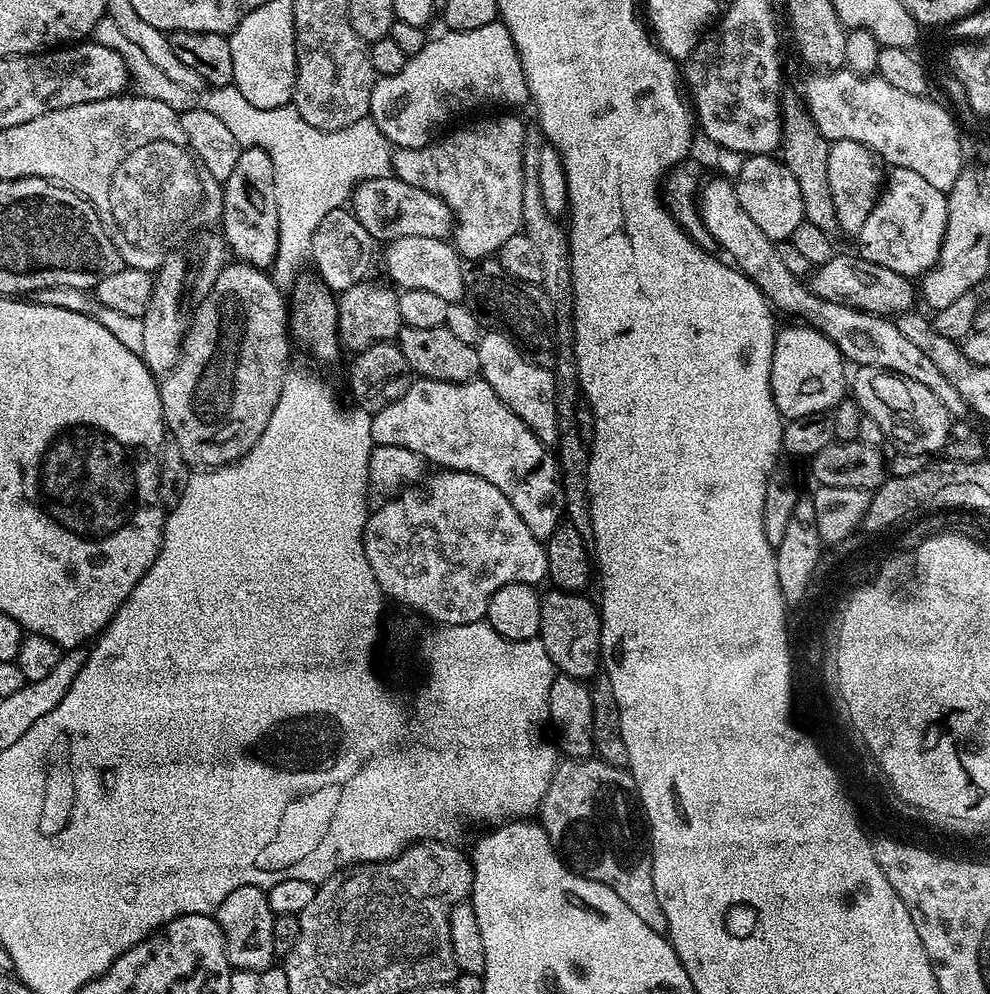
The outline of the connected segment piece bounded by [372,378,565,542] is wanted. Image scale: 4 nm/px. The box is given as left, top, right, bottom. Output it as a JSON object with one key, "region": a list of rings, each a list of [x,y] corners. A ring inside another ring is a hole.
{"region":[[[482,378],[468,380],[465,384],[413,379],[412,385],[398,402],[390,402],[390,406],[372,416],[372,438],[382,446],[406,446],[406,450],[414,450],[414,454],[418,454],[429,465],[436,464],[432,466],[437,469],[469,472],[478,474],[478,478],[486,478],[490,486],[498,486],[498,490],[510,498],[510,506],[518,510],[522,522],[530,526],[530,534],[534,534],[541,542],[547,541],[565,519],[564,491],[555,455],[549,445],[541,442],[505,406],[502,398],[498,398],[498,394],[494,394],[494,390],[490,390]]]}

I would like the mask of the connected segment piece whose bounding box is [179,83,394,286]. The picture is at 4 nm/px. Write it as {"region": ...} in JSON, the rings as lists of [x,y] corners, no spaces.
{"region":[[[233,83],[221,88],[209,87],[199,95],[190,91],[181,91],[179,95],[184,108],[197,107],[215,114],[227,126],[230,134],[238,138],[241,149],[261,148],[266,150],[266,154],[270,154],[274,162],[274,198],[278,198],[278,254],[272,263],[270,275],[281,286],[295,284],[301,271],[299,268],[309,263],[312,239],[314,230],[318,230],[318,222],[322,222],[322,218],[326,218],[330,210],[345,207],[352,192],[363,180],[382,178],[393,171],[393,145],[388,143],[382,130],[378,130],[378,126],[370,118],[354,122],[354,126],[346,126],[342,130],[327,132],[310,126],[310,122],[306,122],[306,118],[298,114],[295,106],[278,109],[259,109],[252,106]]]}

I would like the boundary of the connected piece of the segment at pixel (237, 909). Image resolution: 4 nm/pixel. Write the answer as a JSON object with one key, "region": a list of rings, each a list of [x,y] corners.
{"region":[[[253,884],[238,886],[238,890],[222,898],[222,906],[216,908],[214,915],[226,942],[228,963],[233,969],[261,973],[273,967],[277,959],[274,954],[274,915],[265,889]]]}

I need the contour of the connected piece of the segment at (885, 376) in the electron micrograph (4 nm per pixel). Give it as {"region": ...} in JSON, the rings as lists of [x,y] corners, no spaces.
{"region":[[[874,366],[857,367],[856,380],[860,389],[854,393],[854,399],[860,405],[863,415],[874,418],[878,426],[882,426],[885,437],[897,444],[900,452],[922,454],[931,457],[945,451],[945,444],[953,421],[948,415],[946,406],[934,398],[922,382],[914,382],[914,378],[901,376],[899,372],[882,372]]]}

